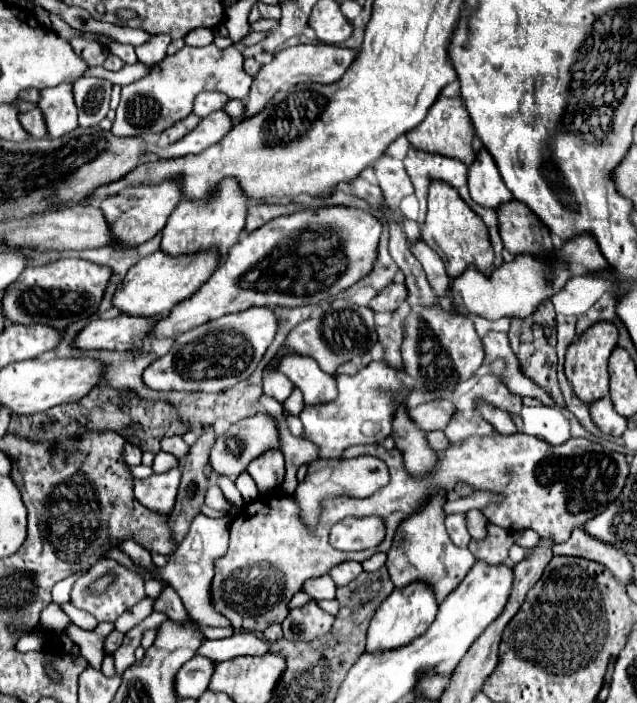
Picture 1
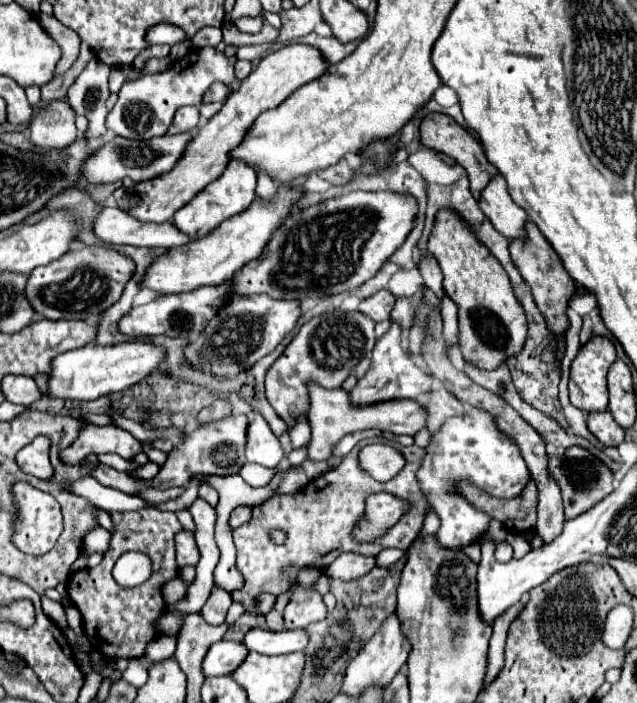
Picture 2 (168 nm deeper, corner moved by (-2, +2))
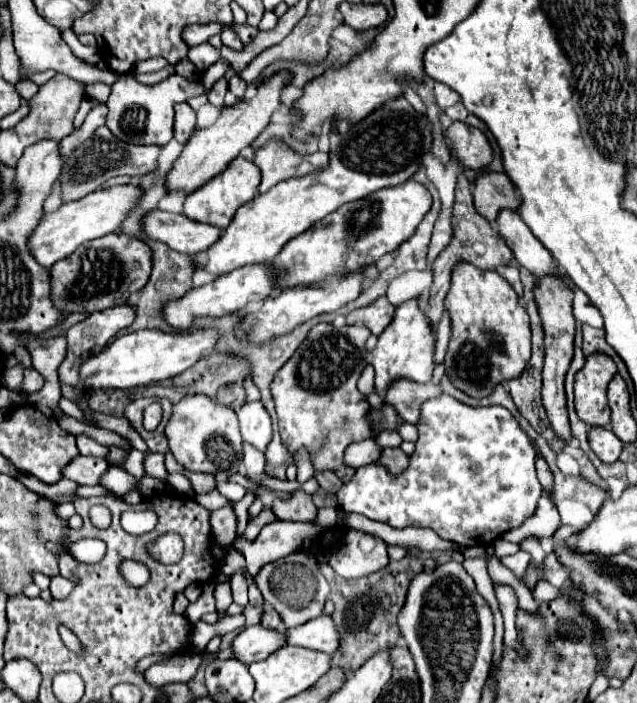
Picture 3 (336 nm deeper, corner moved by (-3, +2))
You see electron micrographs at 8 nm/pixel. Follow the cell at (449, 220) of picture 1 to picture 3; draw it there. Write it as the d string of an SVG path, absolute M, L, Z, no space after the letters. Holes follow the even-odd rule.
M468 262L456 264L446 296L446 310L452 318L452 338L444 364L456 388L482 398L498 382L520 376L530 360L530 320L518 294L498 272L484 272Z

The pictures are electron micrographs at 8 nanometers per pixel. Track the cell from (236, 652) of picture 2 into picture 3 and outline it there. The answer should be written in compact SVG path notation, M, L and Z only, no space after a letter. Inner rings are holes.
M262 624L244 628L232 642L232 658L242 664L252 664L258 660L264 660L268 654L274 652L274 648L282 648L280 644L284 640L284 634L278 630L266 630Z

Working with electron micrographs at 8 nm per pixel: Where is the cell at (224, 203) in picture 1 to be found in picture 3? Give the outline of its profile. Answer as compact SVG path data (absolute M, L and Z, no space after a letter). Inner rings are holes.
M238 156L238 158L234 158L230 162L230 166L220 176L212 178L208 184L204 184L202 188L198 188L196 192L192 192L186 198L184 214L190 220L202 222L202 224L212 224L212 226L218 226L218 228L224 230L230 224L230 220L236 214L236 210L256 196L258 184L260 184L260 170L258 170L258 166L254 162L248 162L246 158Z

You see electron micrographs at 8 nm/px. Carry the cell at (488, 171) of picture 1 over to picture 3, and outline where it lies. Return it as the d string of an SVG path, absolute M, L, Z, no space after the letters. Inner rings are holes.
M500 210L496 216L496 228L508 248L512 248L518 264L528 268L534 278L542 278L546 274L560 274L552 254L540 244L540 240L536 240L532 230L526 228L524 220L520 220L514 210Z

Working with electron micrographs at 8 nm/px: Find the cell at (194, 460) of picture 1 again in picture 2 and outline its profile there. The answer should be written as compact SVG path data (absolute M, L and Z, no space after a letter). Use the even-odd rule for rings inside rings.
M219 398L211 406L207 406L207 408L201 410L199 416L197 416L197 420L201 424L207 424L207 422L217 422L221 418L227 418L229 414L231 414L231 404L225 398Z

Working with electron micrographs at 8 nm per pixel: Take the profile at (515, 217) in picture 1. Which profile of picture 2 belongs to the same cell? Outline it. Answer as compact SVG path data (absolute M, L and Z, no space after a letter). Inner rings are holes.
M533 222L527 224L527 240L513 240L509 250L511 250L511 260L517 264L517 270L521 272L523 280L531 288L537 308L541 310L543 318L547 320L547 328L551 328L551 332L555 332L555 338L559 340L559 348L557 348L555 356L559 356L559 364L561 364L563 352L565 352L565 342L561 340L561 336L565 334L565 330L569 326L567 308L569 308L569 300L575 294L575 282L571 280L571 276L567 276L563 262L559 260L559 256L551 248L551 244L547 244L545 236L539 232L539 228L535 228Z

